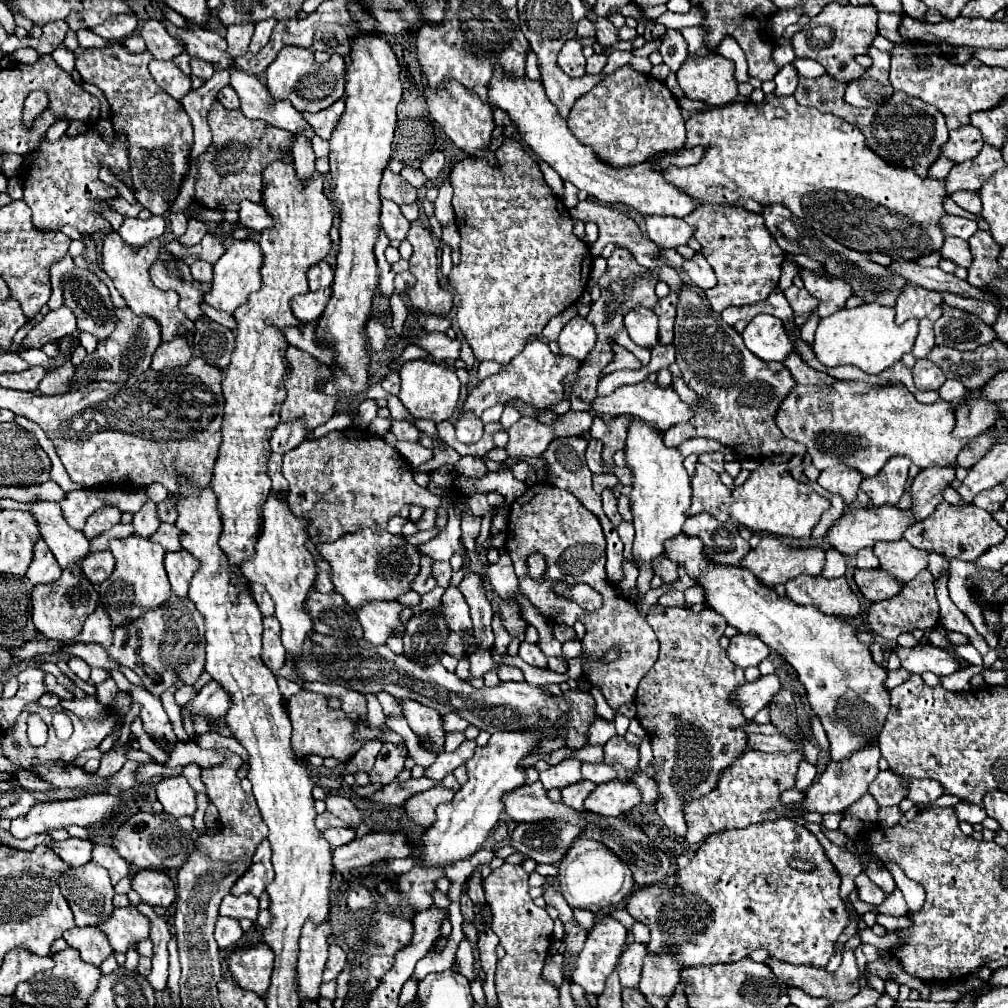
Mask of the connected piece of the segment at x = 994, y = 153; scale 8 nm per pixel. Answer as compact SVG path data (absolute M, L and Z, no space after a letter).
M986 145L978 157L952 167L952 171L946 177L948 193L952 195L958 189L978 191L982 187L982 183L988 181L1002 167L1004 167L1002 153L996 147Z

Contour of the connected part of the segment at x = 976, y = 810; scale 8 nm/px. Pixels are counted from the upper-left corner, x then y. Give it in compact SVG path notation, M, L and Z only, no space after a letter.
M960 801L958 805L954 805L952 807L954 811L956 811L956 817L960 819L960 821L968 821L968 823L982 823L988 815L986 815L986 811L984 811L984 805L982 803L964 803L964 801Z

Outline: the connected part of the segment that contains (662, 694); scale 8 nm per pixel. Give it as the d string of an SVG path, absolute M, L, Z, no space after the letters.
M654 605L646 621L660 641L660 655L638 685L634 699L636 719L646 729L654 751L654 781L660 791L656 813L670 831L684 837L688 831L684 803L708 795L716 787L720 771L746 751L746 719L734 699L736 689L746 679L744 669L728 661L718 643L728 623L716 611L694 613L692 609Z

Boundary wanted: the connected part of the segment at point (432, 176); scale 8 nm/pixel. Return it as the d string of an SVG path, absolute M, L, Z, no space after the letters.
M432 153L428 155L422 163L420 163L420 171L430 179L430 181L436 181L438 175L444 171L446 167L446 155L444 153Z

